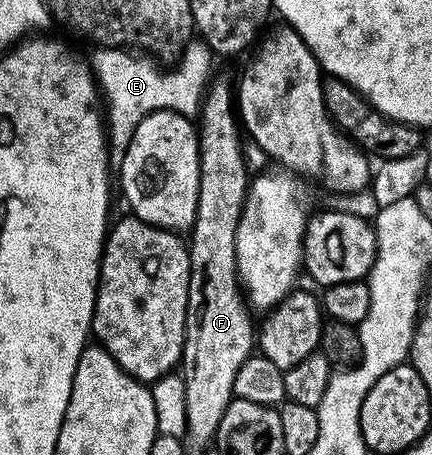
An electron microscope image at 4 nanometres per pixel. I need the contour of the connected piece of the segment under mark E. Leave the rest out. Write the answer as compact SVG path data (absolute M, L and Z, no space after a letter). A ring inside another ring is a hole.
M193 47L175 61L174 66L169 67L172 68L169 72L163 72L160 69L163 67L153 62L147 55L137 54L132 50L109 48L96 50L96 53L90 56L92 74L96 77L103 103L106 105L106 135L113 153L123 153L138 122L142 122L142 118L146 118L151 112L169 108L172 112L189 118L199 113L204 93L210 83L210 75L208 76L210 52L207 47L199 47L196 49Z

